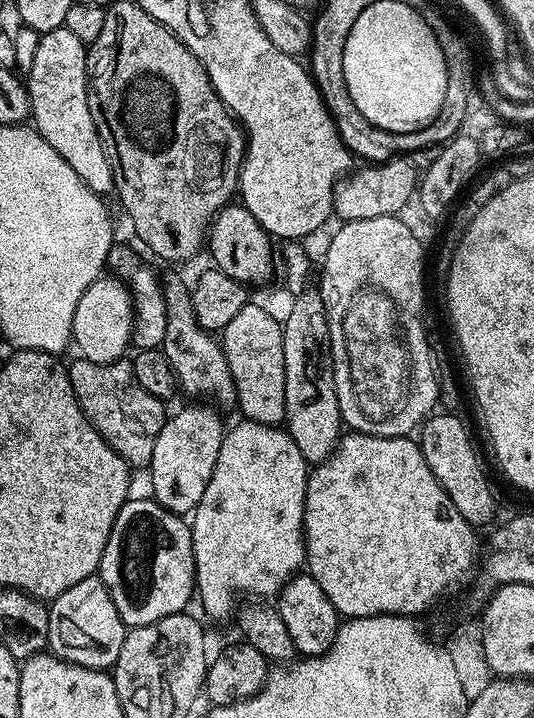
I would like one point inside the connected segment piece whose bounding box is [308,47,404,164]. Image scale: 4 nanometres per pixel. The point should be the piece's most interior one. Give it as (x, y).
(363, 139)

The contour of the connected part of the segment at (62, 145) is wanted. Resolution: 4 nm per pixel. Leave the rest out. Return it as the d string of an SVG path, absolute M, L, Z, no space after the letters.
M59 28L50 30L41 35L38 42L38 50L34 54L34 62L30 70L26 73L26 83L28 86L28 97L30 98L31 123L62 158L66 158L66 163L86 182L86 186L97 196L107 197L107 192L111 193L116 187L116 176L112 173L112 165L108 156L104 153L104 143L100 140L98 130L94 126L94 118L90 114L88 105L88 50L85 44L81 42L70 30Z

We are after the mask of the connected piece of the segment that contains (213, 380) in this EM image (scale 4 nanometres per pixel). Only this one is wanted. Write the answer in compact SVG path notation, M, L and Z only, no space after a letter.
M168 272L162 276L164 289L164 301L166 302L166 334L162 351L170 362L170 366L176 375L176 383L181 393L185 392L188 398L196 402L207 402L217 409L232 408L236 403L236 387L234 378L230 374L230 366L226 362L224 345L213 333L205 332L201 328L198 318L192 310L192 294L189 285L184 285L184 280L176 272Z

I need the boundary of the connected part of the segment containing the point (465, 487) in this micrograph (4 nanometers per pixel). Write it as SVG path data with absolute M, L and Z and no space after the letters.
M444 410L439 414L433 414L424 421L418 432L420 452L426 458L426 466L438 478L442 490L454 502L458 514L466 518L474 526L481 526L496 512L496 496L492 493L492 484L480 465L480 456L472 445L472 436L468 428L451 411Z

